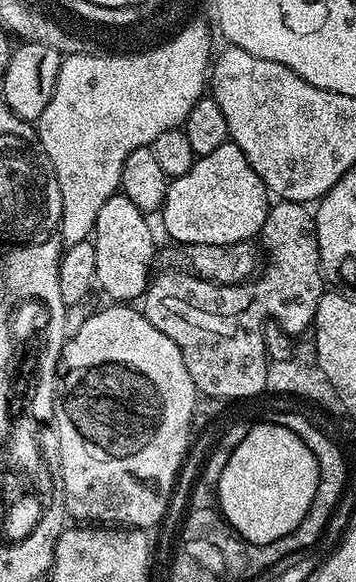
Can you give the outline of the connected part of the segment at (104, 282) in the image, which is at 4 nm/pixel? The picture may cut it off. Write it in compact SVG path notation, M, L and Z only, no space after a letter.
M120 192L109 197L99 208L91 241L95 248L95 276L99 290L117 304L129 304L144 295L150 281L149 265L153 262L153 230L146 211L135 208Z

